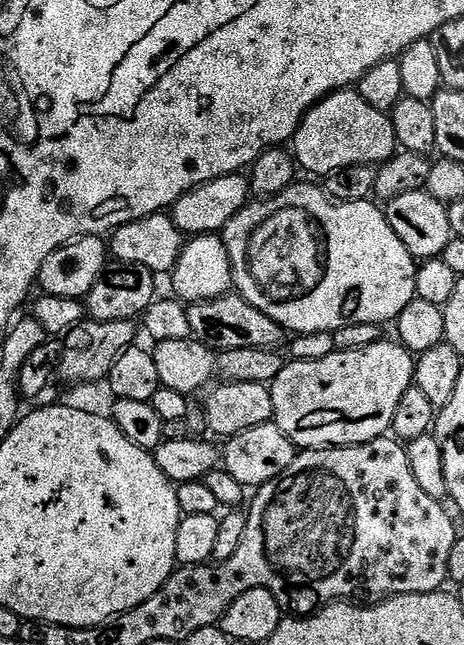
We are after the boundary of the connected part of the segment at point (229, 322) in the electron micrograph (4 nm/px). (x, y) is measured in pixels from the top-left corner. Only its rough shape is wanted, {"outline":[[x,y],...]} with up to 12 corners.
{"outline":[[239,294],[187,305],[191,335],[220,354],[276,350],[274,318]]}

